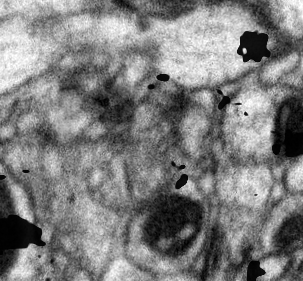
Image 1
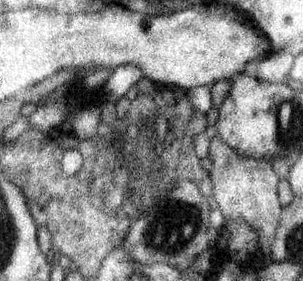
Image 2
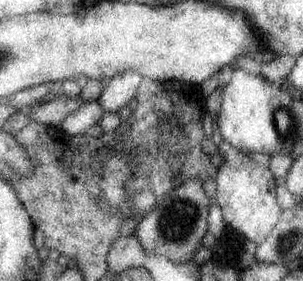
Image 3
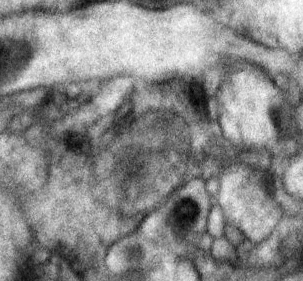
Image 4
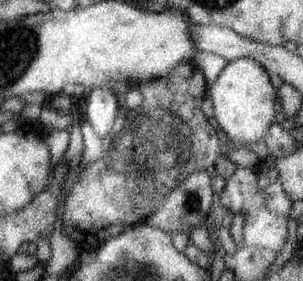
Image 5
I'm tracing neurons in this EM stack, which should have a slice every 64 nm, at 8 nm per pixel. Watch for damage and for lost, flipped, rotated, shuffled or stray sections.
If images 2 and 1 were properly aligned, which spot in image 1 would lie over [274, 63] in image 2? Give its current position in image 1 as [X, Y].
[280, 61]

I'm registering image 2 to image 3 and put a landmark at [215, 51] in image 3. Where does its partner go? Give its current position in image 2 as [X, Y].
[210, 56]

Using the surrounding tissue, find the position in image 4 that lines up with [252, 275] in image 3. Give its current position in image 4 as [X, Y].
[252, 276]

